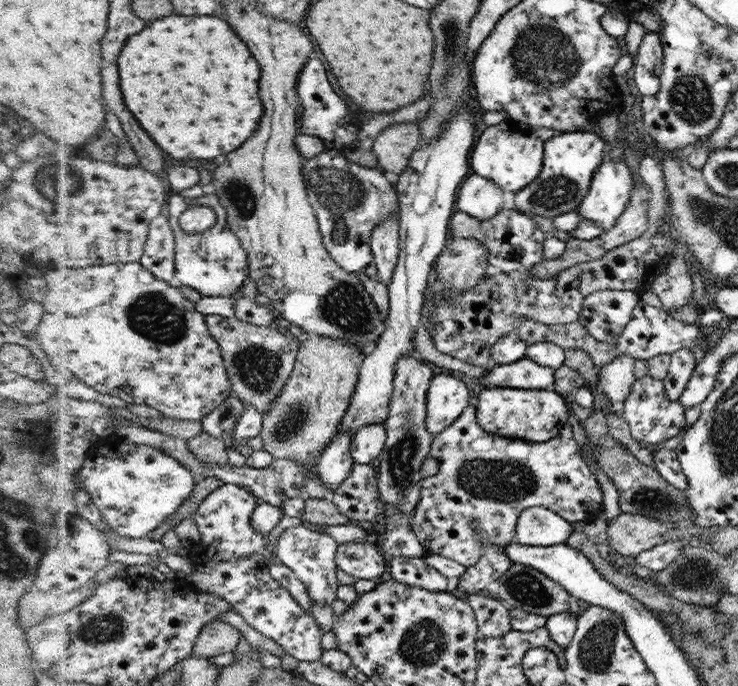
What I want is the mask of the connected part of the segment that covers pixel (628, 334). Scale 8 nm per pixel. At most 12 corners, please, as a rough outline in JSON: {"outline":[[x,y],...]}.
{"outline":[[639,299],[614,337],[620,354],[648,360],[683,348],[708,353],[703,339],[664,308]]}

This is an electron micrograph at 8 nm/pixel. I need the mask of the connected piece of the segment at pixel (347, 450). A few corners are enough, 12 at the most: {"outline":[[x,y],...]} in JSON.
{"outline":[[352,431],[323,450],[316,473],[333,491],[355,463]]}

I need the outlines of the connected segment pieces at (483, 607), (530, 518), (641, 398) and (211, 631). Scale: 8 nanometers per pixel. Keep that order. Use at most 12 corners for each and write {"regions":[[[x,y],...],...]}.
{"regions":[[[456,591],[476,612],[480,633],[487,638],[511,630],[511,612],[486,594]],[[544,507],[526,509],[514,541],[524,546],[566,543],[571,522]],[[664,380],[631,384],[623,417],[638,441],[660,444],[689,428]],[[223,621],[202,630],[194,656],[235,653],[242,630]]]}

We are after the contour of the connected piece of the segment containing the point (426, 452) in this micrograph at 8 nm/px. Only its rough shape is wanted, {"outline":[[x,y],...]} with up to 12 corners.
{"outline":[[420,356],[396,363],[388,440],[375,462],[386,507],[382,552],[427,554],[411,522],[434,376]]}

